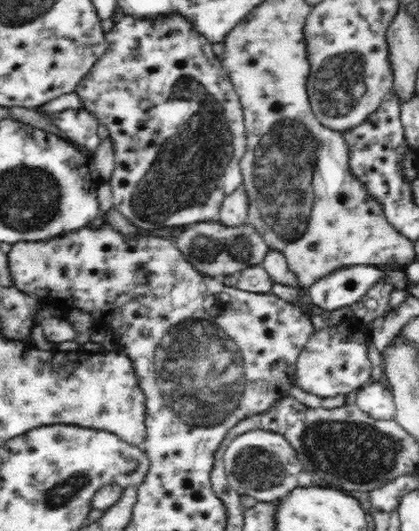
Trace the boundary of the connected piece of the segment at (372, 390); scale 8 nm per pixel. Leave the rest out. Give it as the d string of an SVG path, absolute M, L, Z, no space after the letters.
M384 381L370 382L358 389L355 404L375 420L394 419L394 396Z

